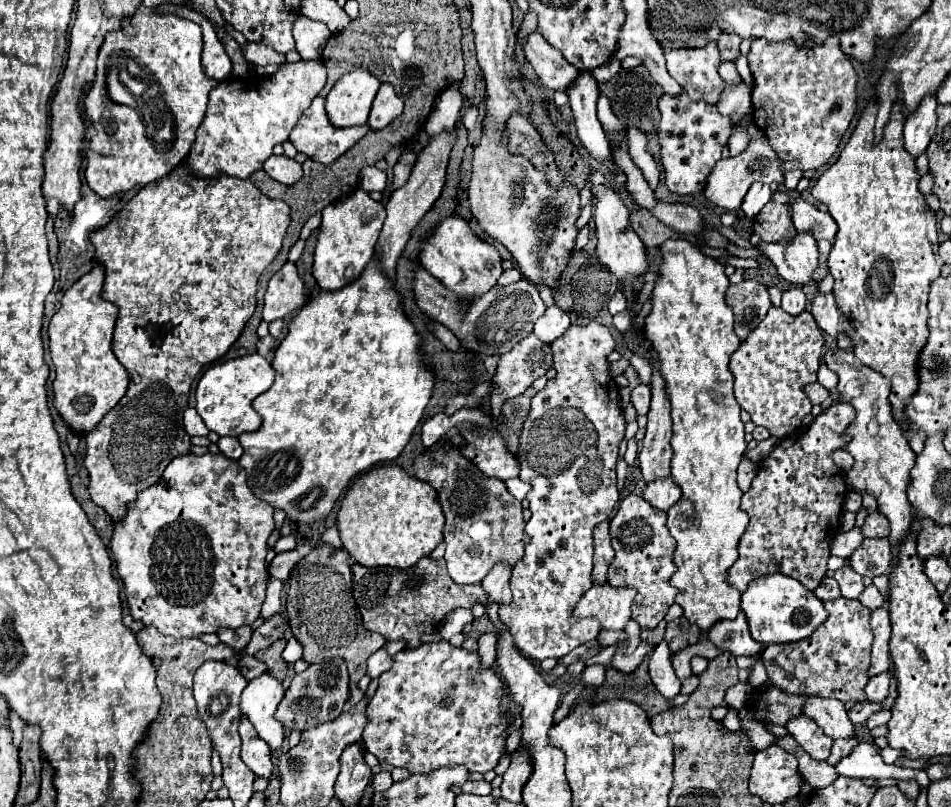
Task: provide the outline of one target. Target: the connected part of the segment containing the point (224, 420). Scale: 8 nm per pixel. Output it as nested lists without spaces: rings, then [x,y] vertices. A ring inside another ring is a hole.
[[[259,354],[241,356],[227,360],[223,364],[211,366],[197,384],[197,412],[207,424],[209,430],[217,432],[219,436],[239,436],[243,432],[253,432],[261,426],[261,416],[253,410],[251,402],[261,392],[269,390],[275,380],[273,366]]]

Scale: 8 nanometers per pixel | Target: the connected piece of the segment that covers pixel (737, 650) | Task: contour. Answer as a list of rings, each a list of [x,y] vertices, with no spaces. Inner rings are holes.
[[[739,612],[739,616],[735,620],[715,622],[709,628],[707,638],[719,650],[731,652],[733,656],[753,656],[763,650],[763,646],[759,646],[759,642],[755,642],[751,638],[751,632],[747,630],[747,618],[743,612]]]

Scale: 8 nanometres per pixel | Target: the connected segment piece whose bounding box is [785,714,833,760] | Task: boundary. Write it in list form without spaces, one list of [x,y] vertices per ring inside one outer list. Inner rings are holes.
[[[795,716],[787,722],[787,732],[795,738],[795,742],[815,760],[825,760],[831,752],[831,744],[833,738],[823,734],[823,730],[811,722],[811,718],[807,716]]]

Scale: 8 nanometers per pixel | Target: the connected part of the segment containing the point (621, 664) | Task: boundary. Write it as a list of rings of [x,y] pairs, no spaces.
[[[641,642],[639,648],[637,648],[631,656],[623,654],[623,648],[619,648],[619,652],[613,656],[613,668],[623,670],[623,672],[631,672],[631,670],[635,670],[635,668],[639,666],[639,662],[645,658],[645,654],[647,654],[651,648],[653,648],[651,644]]]

